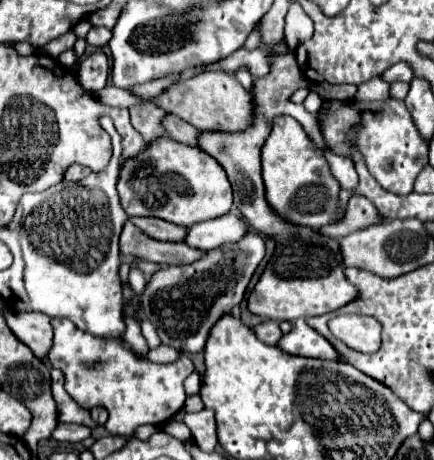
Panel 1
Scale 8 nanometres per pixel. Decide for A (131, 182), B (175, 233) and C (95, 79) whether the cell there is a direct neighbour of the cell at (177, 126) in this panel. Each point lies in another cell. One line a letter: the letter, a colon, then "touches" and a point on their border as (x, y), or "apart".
A: touches (179, 141)
B: apart
C: apart

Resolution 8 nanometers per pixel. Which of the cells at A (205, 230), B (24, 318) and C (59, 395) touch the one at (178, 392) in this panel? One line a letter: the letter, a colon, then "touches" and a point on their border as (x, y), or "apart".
A: apart
B: touches (52, 337)
C: touches (67, 392)

